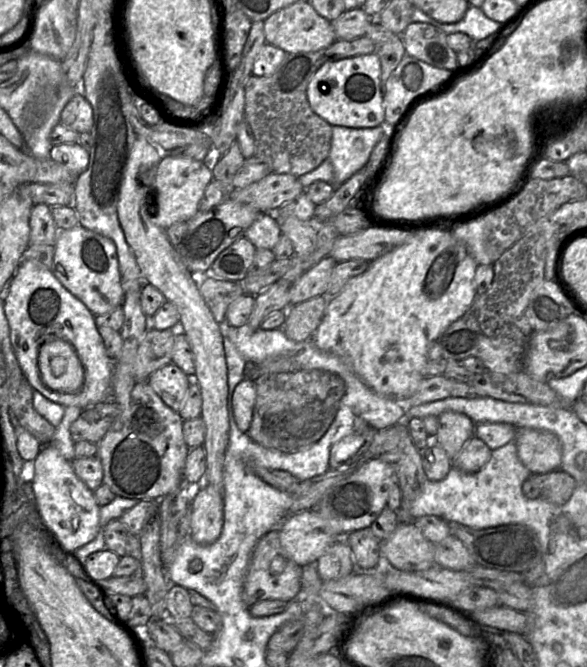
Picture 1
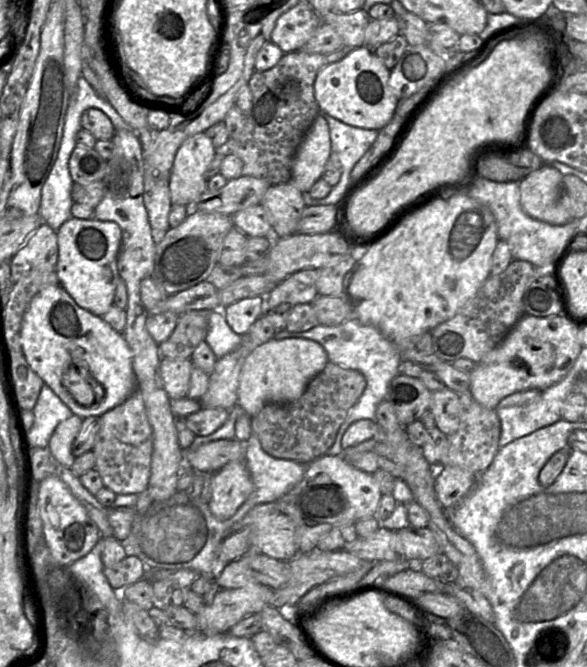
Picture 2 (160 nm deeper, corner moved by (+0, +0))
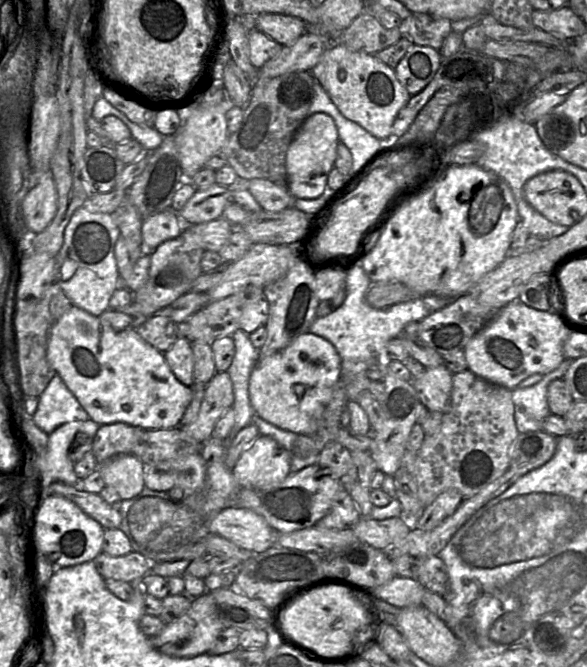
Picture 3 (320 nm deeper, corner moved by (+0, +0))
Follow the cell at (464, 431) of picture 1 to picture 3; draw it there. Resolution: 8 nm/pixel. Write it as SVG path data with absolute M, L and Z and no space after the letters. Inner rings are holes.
M445 365L426 369L424 374L412 379L420 402L428 411L447 413L451 407L452 373Z

